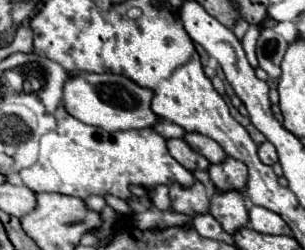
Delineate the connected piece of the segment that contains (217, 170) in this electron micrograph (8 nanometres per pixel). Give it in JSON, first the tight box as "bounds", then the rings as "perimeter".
{"bounds":[209,157,247,189],"perimeter":[[[227,157],[223,163],[211,165],[209,175],[217,189],[241,189],[247,183],[245,163],[233,157]]]}

